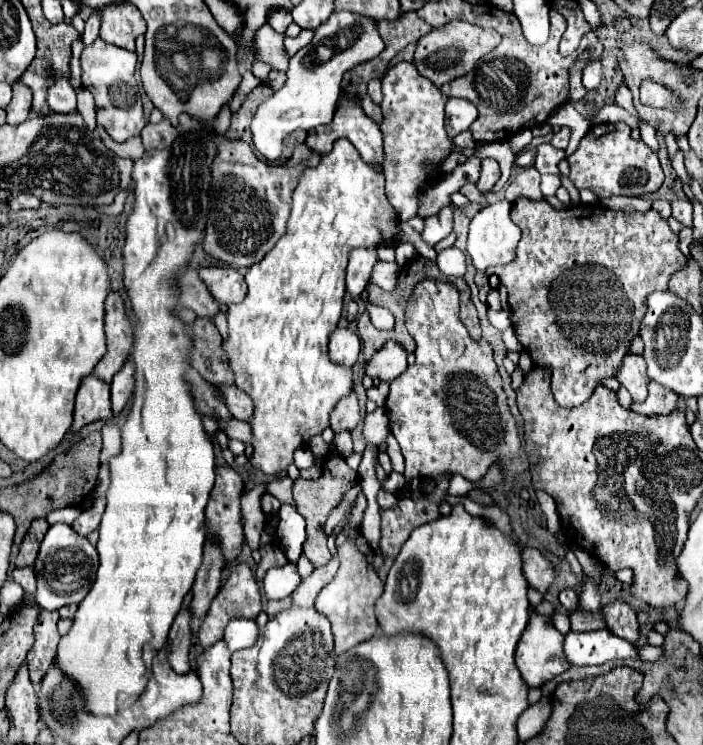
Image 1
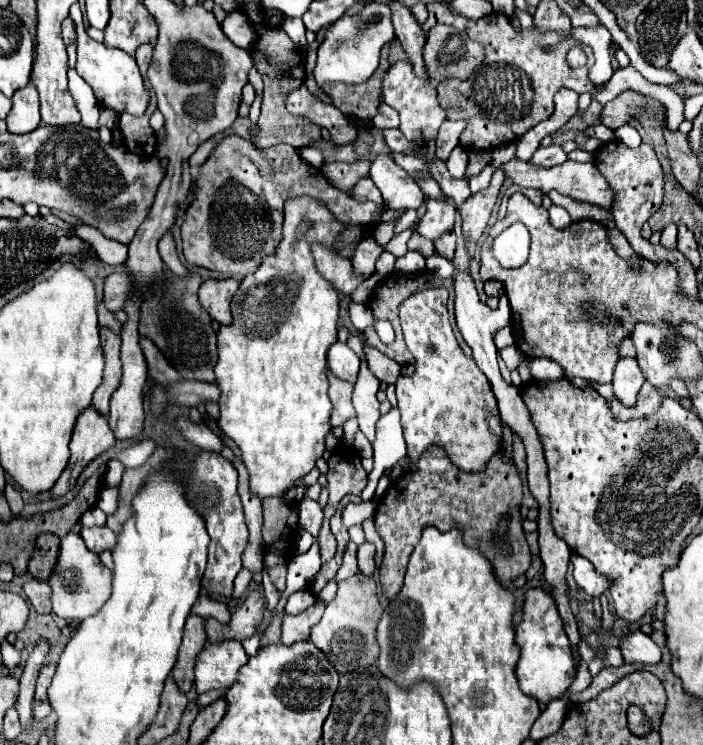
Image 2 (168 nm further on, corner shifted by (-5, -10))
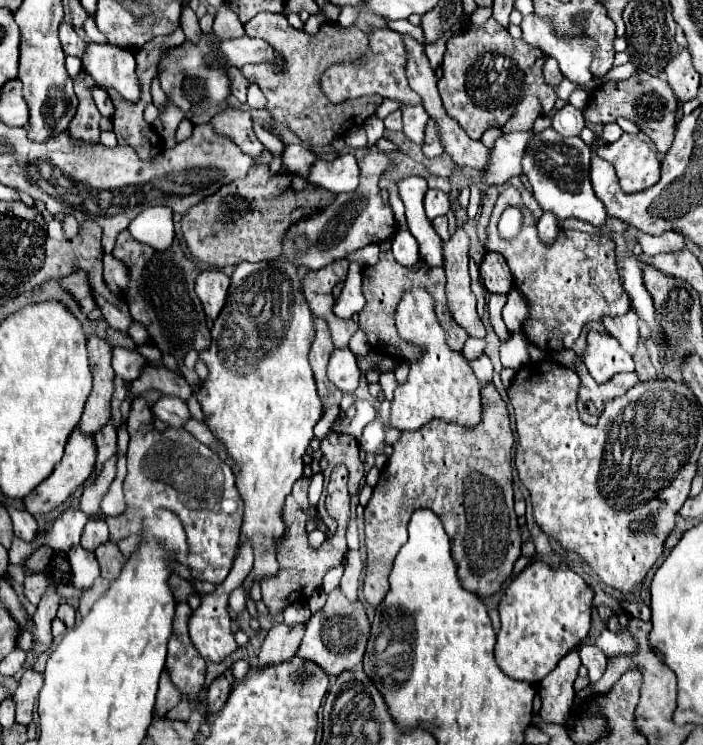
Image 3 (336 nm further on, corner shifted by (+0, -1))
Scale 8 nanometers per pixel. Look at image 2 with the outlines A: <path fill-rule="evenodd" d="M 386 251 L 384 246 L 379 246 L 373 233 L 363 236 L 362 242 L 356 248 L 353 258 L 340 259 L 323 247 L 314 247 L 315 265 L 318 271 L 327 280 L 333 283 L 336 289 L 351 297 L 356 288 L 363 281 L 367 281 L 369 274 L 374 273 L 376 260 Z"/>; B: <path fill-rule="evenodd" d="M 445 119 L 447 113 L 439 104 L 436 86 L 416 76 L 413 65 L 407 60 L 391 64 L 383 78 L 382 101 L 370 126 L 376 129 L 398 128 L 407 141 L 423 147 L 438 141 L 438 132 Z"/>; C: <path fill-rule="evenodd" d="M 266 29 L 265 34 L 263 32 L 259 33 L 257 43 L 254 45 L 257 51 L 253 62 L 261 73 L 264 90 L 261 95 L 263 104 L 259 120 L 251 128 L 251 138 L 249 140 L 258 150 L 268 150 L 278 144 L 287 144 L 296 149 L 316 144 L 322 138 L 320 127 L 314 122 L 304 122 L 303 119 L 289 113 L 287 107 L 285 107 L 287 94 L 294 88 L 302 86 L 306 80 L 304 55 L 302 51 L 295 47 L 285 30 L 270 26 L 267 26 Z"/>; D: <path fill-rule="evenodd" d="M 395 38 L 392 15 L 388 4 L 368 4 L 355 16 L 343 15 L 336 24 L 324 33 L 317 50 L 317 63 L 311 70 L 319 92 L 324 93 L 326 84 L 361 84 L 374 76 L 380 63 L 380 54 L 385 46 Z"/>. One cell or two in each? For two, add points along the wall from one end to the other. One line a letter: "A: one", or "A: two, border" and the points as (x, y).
A: two, border (350, 259), (356, 272), (361, 272), (368, 276)
B: two, border (382, 101), (390, 105), (397, 112), (399, 116), (398, 127)
C: one
D: one

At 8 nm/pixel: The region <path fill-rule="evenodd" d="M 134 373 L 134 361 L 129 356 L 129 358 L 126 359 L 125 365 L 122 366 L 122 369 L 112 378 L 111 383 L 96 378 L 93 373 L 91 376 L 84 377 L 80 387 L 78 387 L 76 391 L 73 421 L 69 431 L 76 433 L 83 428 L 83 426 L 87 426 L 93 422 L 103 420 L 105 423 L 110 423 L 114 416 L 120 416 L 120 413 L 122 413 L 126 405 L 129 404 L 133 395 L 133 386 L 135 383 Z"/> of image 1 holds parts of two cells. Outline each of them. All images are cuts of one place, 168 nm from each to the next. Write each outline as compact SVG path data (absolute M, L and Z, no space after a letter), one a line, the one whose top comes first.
M129 356L126 359L125 365L122 366L122 369L117 372L112 378L111 383L109 383L113 416L120 416L120 413L131 401L135 383L134 373L134 361Z
M92 373L91 376L84 377L80 387L76 391L74 410L73 410L73 421L70 426L70 432L78 432L83 426L92 424L93 422L104 421L110 423L114 418L111 408L111 394L109 383L104 382L102 379L96 378Z

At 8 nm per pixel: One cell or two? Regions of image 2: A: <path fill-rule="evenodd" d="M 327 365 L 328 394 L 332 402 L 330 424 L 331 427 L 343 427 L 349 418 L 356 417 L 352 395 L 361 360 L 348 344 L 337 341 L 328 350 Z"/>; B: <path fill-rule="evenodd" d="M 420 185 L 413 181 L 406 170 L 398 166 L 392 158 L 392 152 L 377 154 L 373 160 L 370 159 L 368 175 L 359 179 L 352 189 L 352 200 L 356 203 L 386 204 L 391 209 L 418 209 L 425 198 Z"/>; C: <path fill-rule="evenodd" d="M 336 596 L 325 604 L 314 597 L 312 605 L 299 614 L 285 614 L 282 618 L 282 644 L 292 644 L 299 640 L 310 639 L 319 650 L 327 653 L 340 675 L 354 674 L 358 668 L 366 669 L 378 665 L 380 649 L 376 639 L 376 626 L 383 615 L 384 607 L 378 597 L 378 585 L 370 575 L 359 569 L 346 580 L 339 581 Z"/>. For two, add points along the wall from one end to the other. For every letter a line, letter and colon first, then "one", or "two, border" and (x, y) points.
A: two, border (328, 371), (330, 370), (335, 375), (353, 383)
B: two, border (368, 175), (380, 192), (384, 202)
C: two, border (326, 605), (322, 616), (309, 631), (310, 638)

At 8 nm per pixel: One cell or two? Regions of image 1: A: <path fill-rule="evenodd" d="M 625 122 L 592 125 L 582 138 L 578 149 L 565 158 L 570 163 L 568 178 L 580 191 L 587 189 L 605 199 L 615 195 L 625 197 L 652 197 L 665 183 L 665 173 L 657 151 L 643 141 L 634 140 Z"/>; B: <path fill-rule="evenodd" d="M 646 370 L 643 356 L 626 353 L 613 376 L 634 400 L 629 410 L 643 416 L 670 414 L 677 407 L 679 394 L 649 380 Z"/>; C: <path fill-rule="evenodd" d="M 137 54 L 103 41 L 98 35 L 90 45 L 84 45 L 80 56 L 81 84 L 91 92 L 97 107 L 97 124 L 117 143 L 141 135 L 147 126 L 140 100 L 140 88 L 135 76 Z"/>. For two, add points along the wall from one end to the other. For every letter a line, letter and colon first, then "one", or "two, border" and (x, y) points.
A: one
B: two, border (650, 380), (646, 386), (646, 397), (642, 401), (634, 402)
C: one

